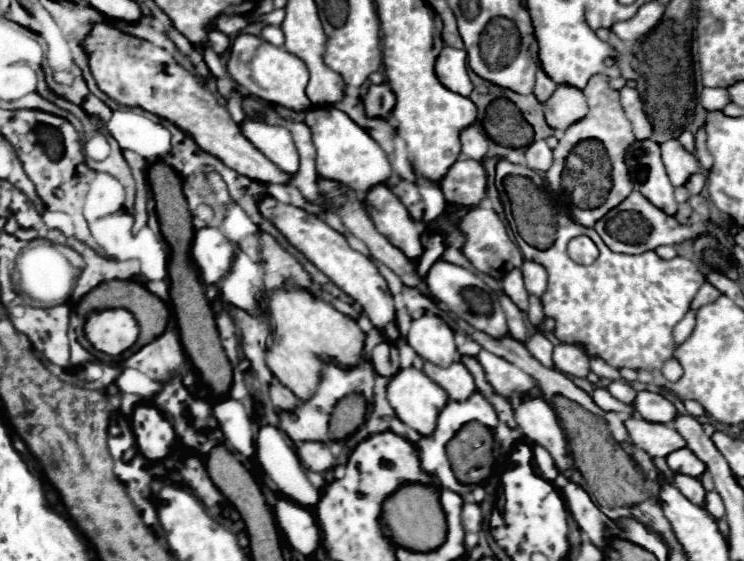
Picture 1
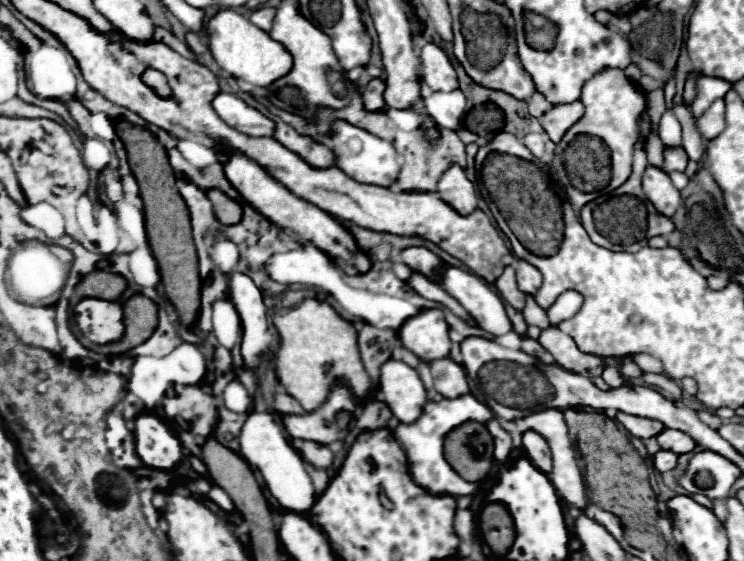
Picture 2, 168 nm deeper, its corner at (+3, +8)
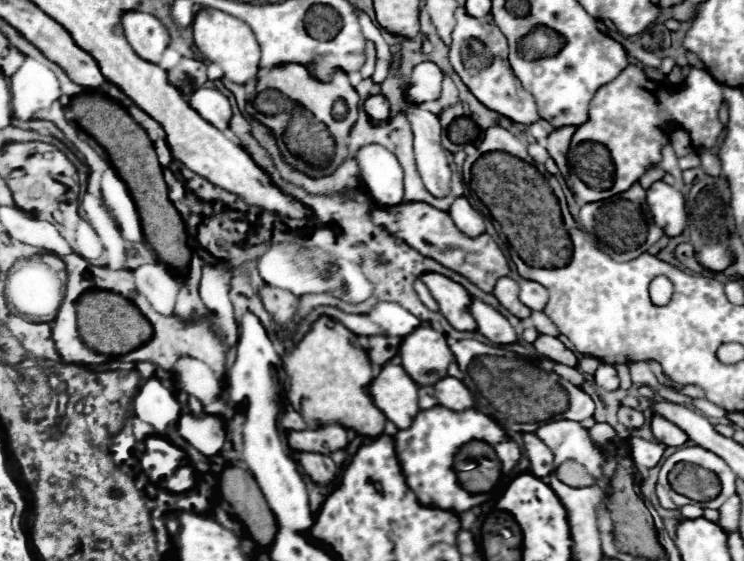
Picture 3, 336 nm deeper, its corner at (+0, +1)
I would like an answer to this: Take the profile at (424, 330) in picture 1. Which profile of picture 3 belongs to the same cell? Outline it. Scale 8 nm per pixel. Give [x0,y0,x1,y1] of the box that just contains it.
[400,325,454,387]

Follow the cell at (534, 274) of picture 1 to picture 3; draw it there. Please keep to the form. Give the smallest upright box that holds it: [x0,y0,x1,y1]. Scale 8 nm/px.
[518,279,548,311]

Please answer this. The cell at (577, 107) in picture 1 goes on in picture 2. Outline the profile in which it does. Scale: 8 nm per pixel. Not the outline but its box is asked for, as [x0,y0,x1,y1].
[541,100,583,144]

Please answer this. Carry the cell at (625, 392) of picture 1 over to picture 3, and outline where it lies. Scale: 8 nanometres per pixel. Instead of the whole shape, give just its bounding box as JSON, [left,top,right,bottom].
[594,365,620,391]

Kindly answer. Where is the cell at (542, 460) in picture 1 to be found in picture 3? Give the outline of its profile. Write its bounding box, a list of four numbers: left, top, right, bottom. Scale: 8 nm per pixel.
[524,433,554,479]

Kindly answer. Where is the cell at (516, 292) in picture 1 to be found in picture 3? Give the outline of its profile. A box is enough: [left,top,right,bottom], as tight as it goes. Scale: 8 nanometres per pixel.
[494,277,532,319]

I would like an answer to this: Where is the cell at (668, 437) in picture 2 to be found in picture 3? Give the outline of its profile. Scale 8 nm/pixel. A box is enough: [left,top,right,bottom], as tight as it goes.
[650,415,688,447]

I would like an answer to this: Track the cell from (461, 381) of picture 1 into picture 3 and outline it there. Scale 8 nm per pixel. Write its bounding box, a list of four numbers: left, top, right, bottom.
[434,377,475,411]

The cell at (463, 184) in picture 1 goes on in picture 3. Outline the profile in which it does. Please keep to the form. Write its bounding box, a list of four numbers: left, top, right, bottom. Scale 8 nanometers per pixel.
[448,197,486,237]

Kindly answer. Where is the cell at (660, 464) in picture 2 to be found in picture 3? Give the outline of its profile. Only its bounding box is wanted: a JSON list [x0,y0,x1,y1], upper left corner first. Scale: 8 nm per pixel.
[626,435,664,471]

